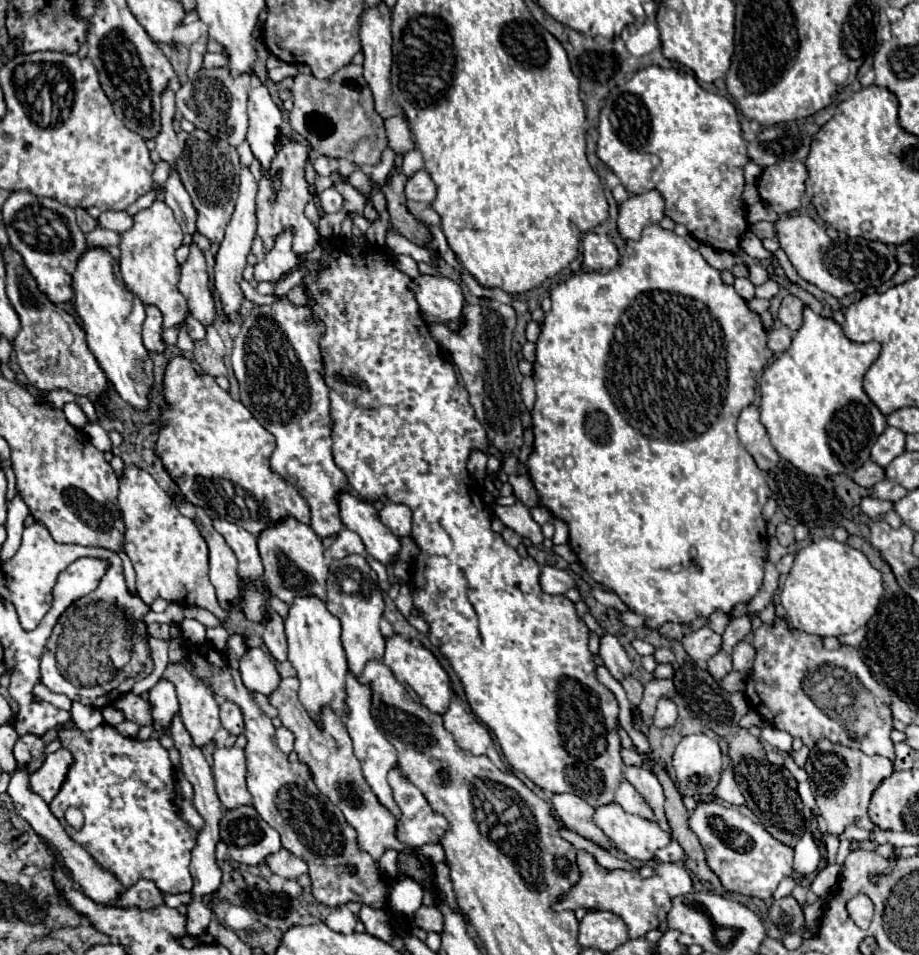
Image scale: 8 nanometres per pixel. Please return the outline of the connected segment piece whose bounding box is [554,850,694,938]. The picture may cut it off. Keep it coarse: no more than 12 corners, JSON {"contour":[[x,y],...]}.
{"contour":[[578,852],[582,880],[554,910],[620,916],[630,938],[660,926],[690,872],[658,862],[654,876],[606,870]]}

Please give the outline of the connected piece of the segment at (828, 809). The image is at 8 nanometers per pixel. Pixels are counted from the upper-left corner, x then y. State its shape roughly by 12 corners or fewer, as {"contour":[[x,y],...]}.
{"contour":[[826,738],[804,770],[830,834],[868,812],[892,760]]}

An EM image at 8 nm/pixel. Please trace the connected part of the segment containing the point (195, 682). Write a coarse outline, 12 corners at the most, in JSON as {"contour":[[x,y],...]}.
{"contour":[[168,664],[180,716],[194,744],[212,742],[218,704],[186,664]]}

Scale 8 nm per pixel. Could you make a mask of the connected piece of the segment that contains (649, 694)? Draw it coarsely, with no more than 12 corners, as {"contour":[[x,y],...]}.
{"contour":[[652,678],[638,706],[644,726],[650,726],[656,702],[674,696],[672,680]]}

